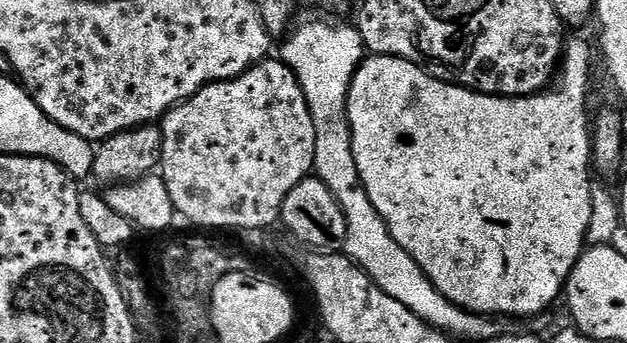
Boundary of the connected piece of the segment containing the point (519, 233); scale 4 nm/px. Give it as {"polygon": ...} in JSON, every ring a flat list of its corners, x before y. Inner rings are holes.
{"polygon":[[569,39,569,40,568,40,568,41,567,41,567,44,566,44,566,47,565,47,565,50,564,50,564,54,563,54,563,57,562,57,562,63,561,63,561,65,560,65,560,67,559,67,559,69,558,69,558,75,557,75,557,76,556,76,556,77,555,77,555,80,554,80,554,83,553,83,553,84,552,84,552,85,551,85,551,87,549,87,549,88,548,88,548,89,547,89,547,90,545,90,545,91,543,91,543,92,537,92,537,93,536,93,536,95,534,95,534,96,483,96,483,94,482,94,482,93,481,93,481,92,471,92,471,91,470,91,470,90,469,90,469,88,459,88,459,86,458,86,458,85,457,85,457,84,447,84,447,83,446,83,446,82,442,82,442,81,441,81,441,80,439,80,439,79,438,79,438,78,434,78,434,77,433,77,433,76,432,76,432,75,431,75,431,74,429,74,429,72,423,72,423,71,422,71,422,69,420,69,420,68,419,68,419,67,418,67,418,65,416,65,416,64,412,64,412,63,411,63,411,62,410,62,410,61,409,61,409,60,403,60,403,59,402,59,402,58,398,58,398,57,397,57,397,56,373,56,373,55,369,55,369,56,368,56,368,57,367,57,367,58,366,58,366,59,364,59,364,61,362,61,362,63,361,63,361,64,360,64,360,68,359,68,359,69,358,69,358,70,357,70,357,72,356,72,356,73,355,73,355,74,354,74,354,78,353,78,353,79,352,79,352,85,351,85,351,86,350,86,350,90,349,90,349,91,348,91,348,125,349,125,349,126,350,126,350,127,351,127,351,128,352,128,352,149,353,149,353,150,354,150,354,162,358,162,358,174,359,174,359,175,360,175,360,177,361,177,361,178,362,178,362,186,363,186,363,187,364,187,364,189,365,189,365,190,366,190,366,194,370,194,370,202,374,202,374,210,378,210,378,214,382,214,382,218,383,218,383,219,384,219,384,221,385,221,385,222,386,222,386,226,387,226,387,227,388,227,388,229,389,229,389,230,390,230,390,234,391,234,391,235,392,235,392,237,393,237,393,238,394,238,394,242,398,242,398,246,402,246,402,250,406,250,406,254,410,254,410,258,414,258,414,262,418,262,418,266,419,266,419,267,420,267,420,269,422,269,422,270,423,270,423,271,424,271,424,273,425,273,425,274,426,274,426,278,430,278,430,282,431,282,431,283,432,283,432,284,433,284,433,286,434,286,434,287,435,287,435,288,437,288,437,290,438,290,438,291,440,291,440,293,442,293,442,294,443,294,443,295,444,295,444,297,446,297,446,299,448,299,448,300,449,300,449,301,450,301,450,302,454,302,454,303,455,303,455,304,457,304,457,305,458,305,458,306,462,306,462,307,463,307,463,308,465,308,465,309,466,309,466,311,467,311,467,312,477,312,477,313,478,313,478,314,482,314,482,315,483,315,483,316,515,316,515,317,517,317,517,318,531,318,531,317,533,317,533,316,539,316,539,315,541,315,541,314,544,314,544,313,547,313,547,312,548,312,548,311,549,311,549,309,548,309,548,307,550,307,550,306,551,306,551,304,552,304,552,303,554,303,554,302,555,302,555,300,556,300,556,299,558,299,558,298,559,298,559,296,560,296,560,299,561,299,561,296,562,296,562,293,563,293,563,292,564,292,564,291,565,291,565,288,566,288,566,285,567,285,567,283,568,283,568,279,569,279,569,278,570,278,570,274,571,274,571,273,572,273,572,271,573,271,573,270,574,270,574,266,575,266,575,265,576,265,576,263,577,263,577,262,578,262,578,258,579,258,579,257,580,257,580,256,581,256,581,254,583,254,583,252,584,252,584,249,585,249,585,247,586,247,586,241,587,241,587,238,588,238,588,227,589,227,589,226,590,226,590,214,591,214,591,213,592,213,592,190,593,190,593,187,594,187,594,184,593,184,593,181,592,181,592,182,590,182,590,181,588,181,588,168,589,168,589,172,590,172,590,169,591,169,591,168,592,168,592,167,593,167,593,163,592,163,592,130,591,130,591,127,590,127,590,112,589,112,589,116,588,116,588,87,590,87,590,86,591,86,591,84,592,84,592,60,591,60,591,58,590,58,590,57,588,57,588,44,587,44,587,42,586,42,586,41,584,41,584,40,572,40,572,39]]}

